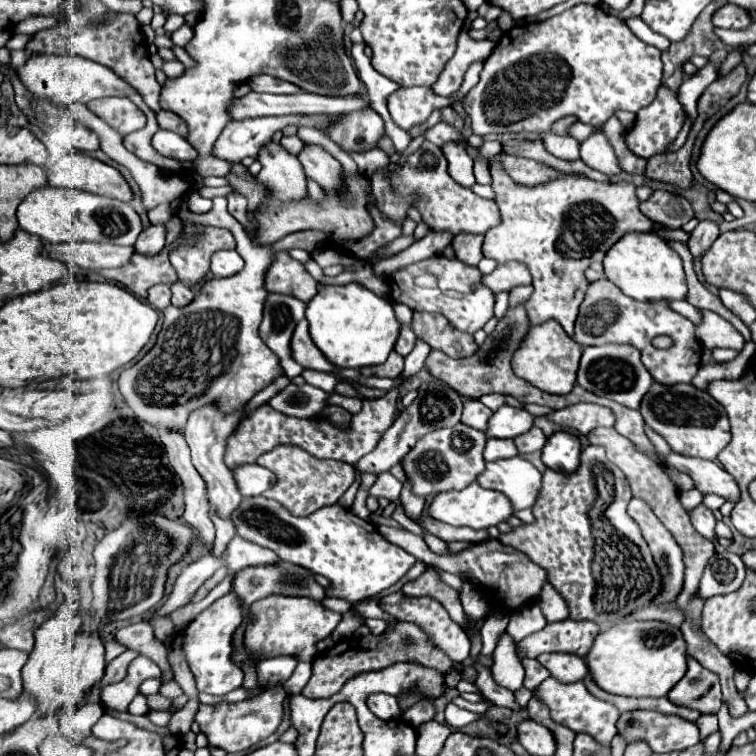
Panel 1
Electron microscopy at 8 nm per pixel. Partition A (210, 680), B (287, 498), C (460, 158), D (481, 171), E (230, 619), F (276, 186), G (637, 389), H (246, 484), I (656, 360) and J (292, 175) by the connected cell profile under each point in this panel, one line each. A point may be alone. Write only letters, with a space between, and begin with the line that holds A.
A E
B
C
D
F J
G
H
I

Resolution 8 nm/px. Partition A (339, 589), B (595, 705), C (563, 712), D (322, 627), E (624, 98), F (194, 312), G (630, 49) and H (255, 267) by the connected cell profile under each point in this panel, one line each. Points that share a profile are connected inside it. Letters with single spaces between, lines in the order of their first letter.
A
B C
D
E G
F H

